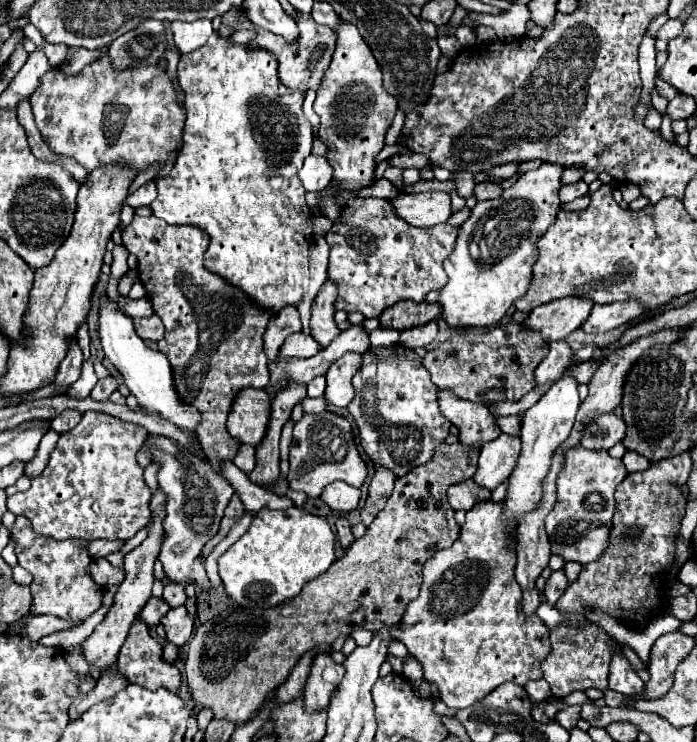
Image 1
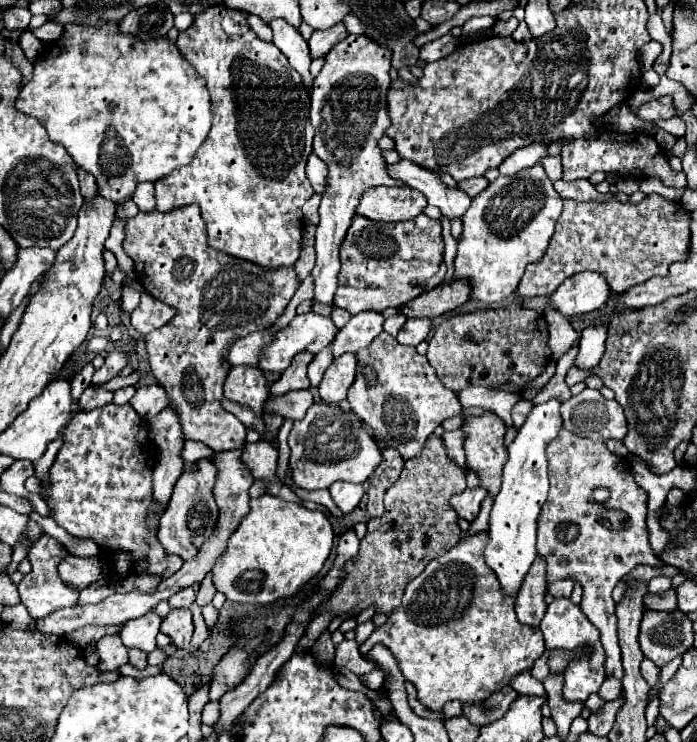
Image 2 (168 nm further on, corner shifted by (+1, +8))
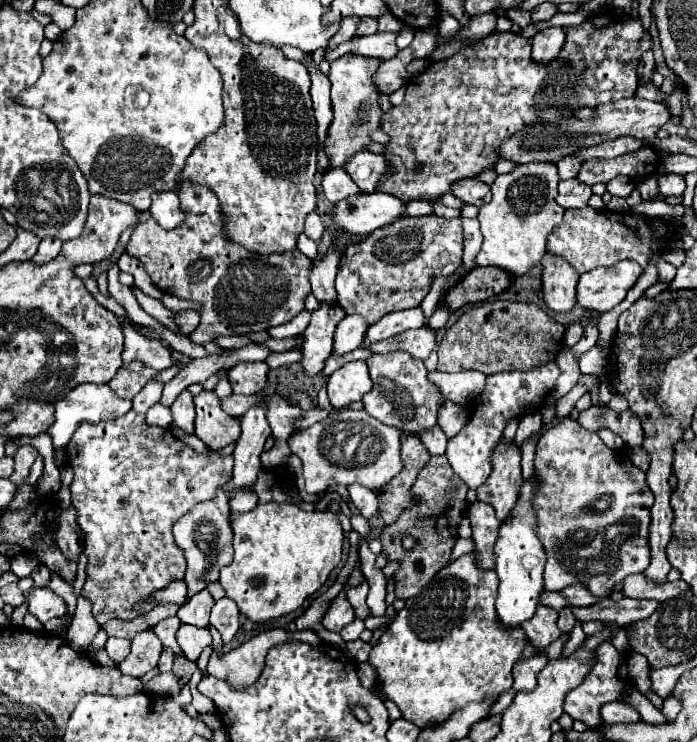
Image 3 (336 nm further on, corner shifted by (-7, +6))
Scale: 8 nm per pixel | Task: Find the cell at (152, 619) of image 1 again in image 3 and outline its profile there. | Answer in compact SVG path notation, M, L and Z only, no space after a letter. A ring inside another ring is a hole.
M153 628L141 630L133 642L131 642L131 654L117 666L123 674L129 676L145 676L151 668L157 666L157 660L161 656L163 644L157 638L157 634L153 632Z

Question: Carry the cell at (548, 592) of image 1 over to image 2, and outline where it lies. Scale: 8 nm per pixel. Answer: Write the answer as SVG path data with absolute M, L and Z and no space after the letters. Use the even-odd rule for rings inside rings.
M559 580L559 582L549 584L549 594L553 598L569 598L573 592L573 586L575 586L573 580Z

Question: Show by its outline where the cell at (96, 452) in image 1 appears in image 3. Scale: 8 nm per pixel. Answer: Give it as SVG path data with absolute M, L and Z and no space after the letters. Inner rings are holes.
M129 410L119 418L105 418L99 424L77 426L71 442L65 448L67 464L75 478L71 482L71 506L77 512L77 524L87 540L83 552L89 556L87 580L83 586L85 598L93 602L93 616L103 626L111 618L131 620L149 612L153 606L145 600L169 582L185 576L185 552L177 548L171 524L187 514L195 504L213 498L215 490L229 482L233 458L217 454L197 454L185 442L175 438L169 428L149 426L143 414Z

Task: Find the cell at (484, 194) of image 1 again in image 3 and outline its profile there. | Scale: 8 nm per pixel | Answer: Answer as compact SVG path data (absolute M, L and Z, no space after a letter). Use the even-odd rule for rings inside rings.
M465 178L461 182L455 182L451 192L461 202L467 202L467 204L473 204L473 206L483 206L491 198L489 186L485 182L481 182L479 178Z

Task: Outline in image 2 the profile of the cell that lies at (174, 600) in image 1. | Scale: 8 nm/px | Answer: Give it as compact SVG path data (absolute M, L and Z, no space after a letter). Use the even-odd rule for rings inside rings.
M185 588L181 592L177 592L171 600L169 600L169 606L171 608L191 608L195 604L195 590L193 588Z

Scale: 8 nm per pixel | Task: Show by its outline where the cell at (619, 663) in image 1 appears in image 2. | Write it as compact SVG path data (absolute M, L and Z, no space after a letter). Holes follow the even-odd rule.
M561 428L559 436L547 444L545 454L549 460L551 490L549 490L547 502L543 504L541 516L539 516L537 548L539 548L539 556L547 564L547 582L571 578L581 584L581 588L583 588L581 612L601 632L601 642L603 642L603 648L607 654L607 660L605 660L607 676L623 678L621 648L617 642L617 616L615 616L615 602L611 598L611 590L623 576L627 576L639 564L649 564L653 568L665 566L649 546L649 534L647 534L647 524L645 524L647 492L633 480L627 460L609 452L609 448L603 442L585 440L581 436L575 436L569 430Z

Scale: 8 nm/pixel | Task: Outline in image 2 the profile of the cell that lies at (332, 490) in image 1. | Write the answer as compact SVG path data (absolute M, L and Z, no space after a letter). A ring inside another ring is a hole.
M335 482L329 488L329 492L331 492L335 504L343 510L343 514L353 512L359 506L359 502L361 502L361 498L365 494L361 484L349 484L349 482Z

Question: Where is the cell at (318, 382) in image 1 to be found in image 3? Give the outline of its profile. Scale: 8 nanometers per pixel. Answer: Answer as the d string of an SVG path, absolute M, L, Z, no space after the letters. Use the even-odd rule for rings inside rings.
M345 316L335 330L335 342L333 342L333 354L345 356L351 350L361 346L361 338L365 336L367 322L361 316Z

